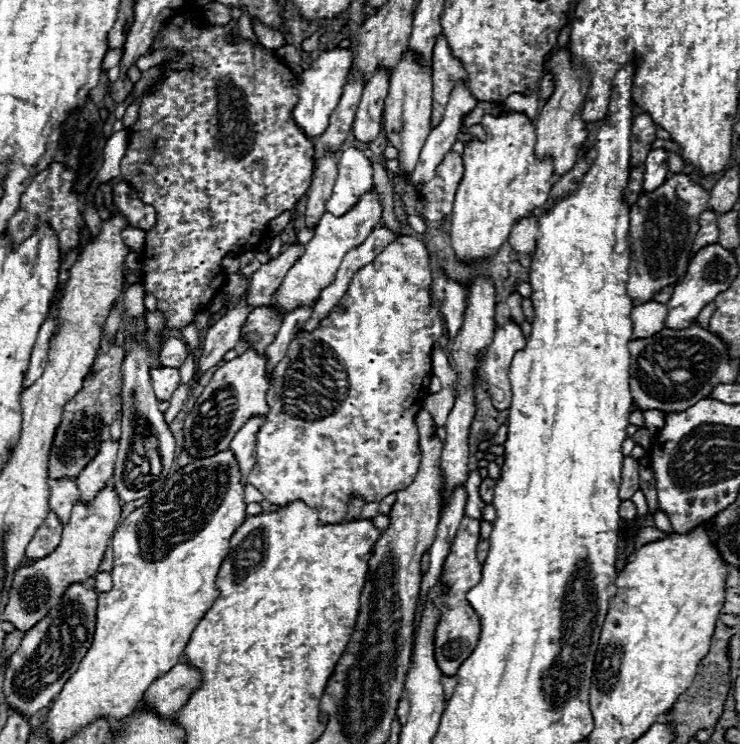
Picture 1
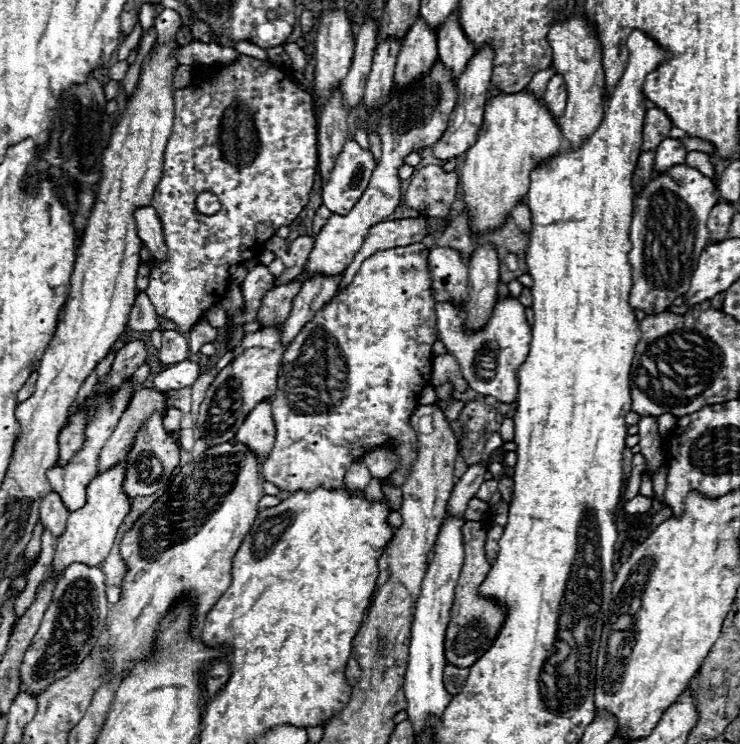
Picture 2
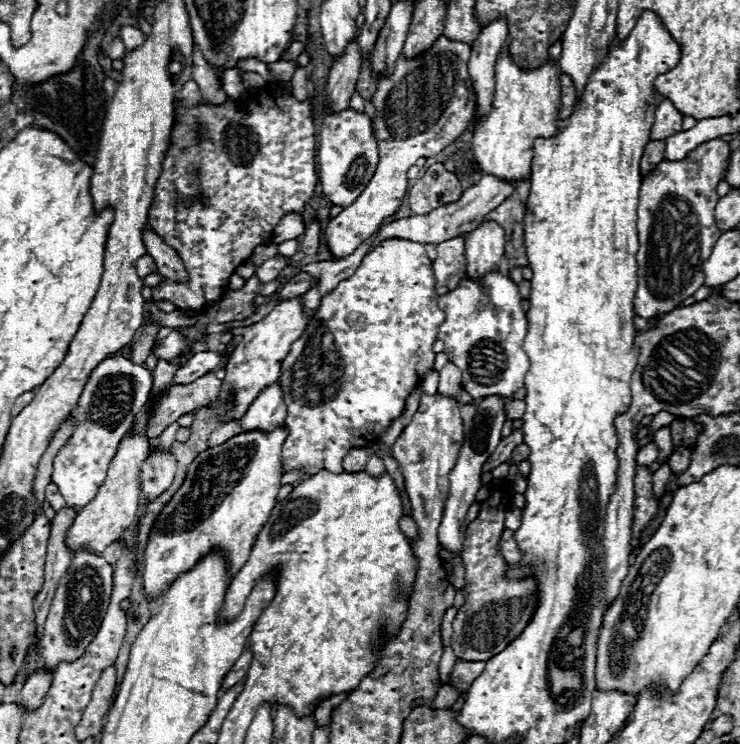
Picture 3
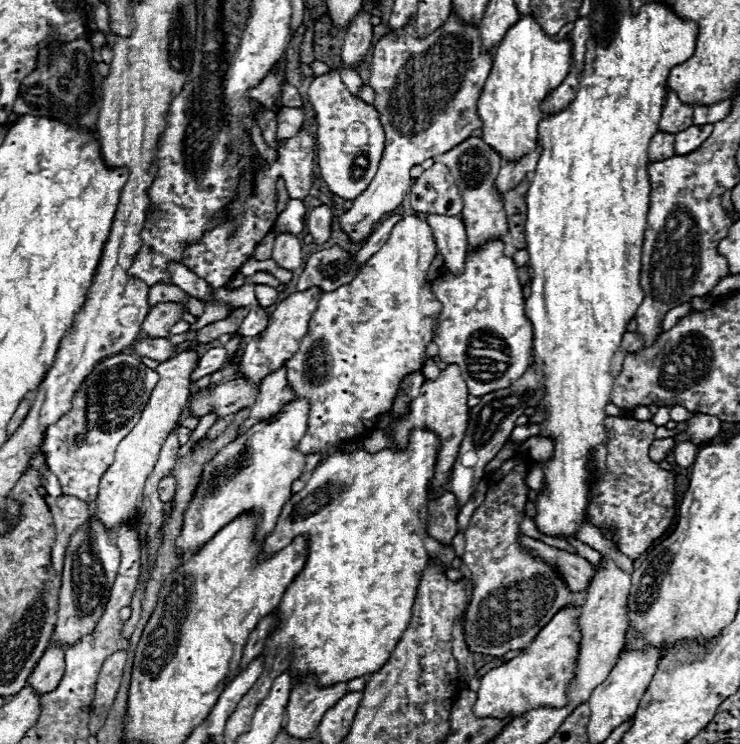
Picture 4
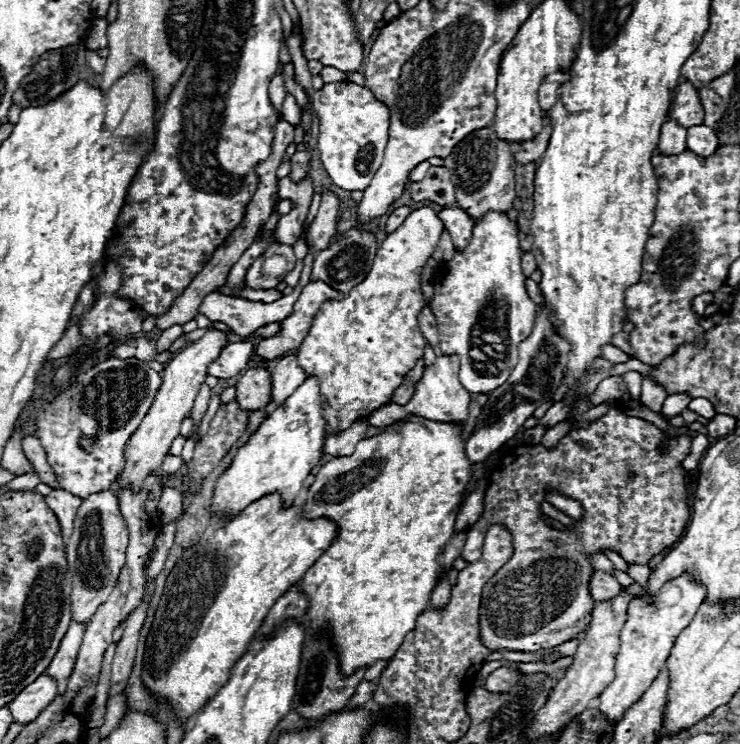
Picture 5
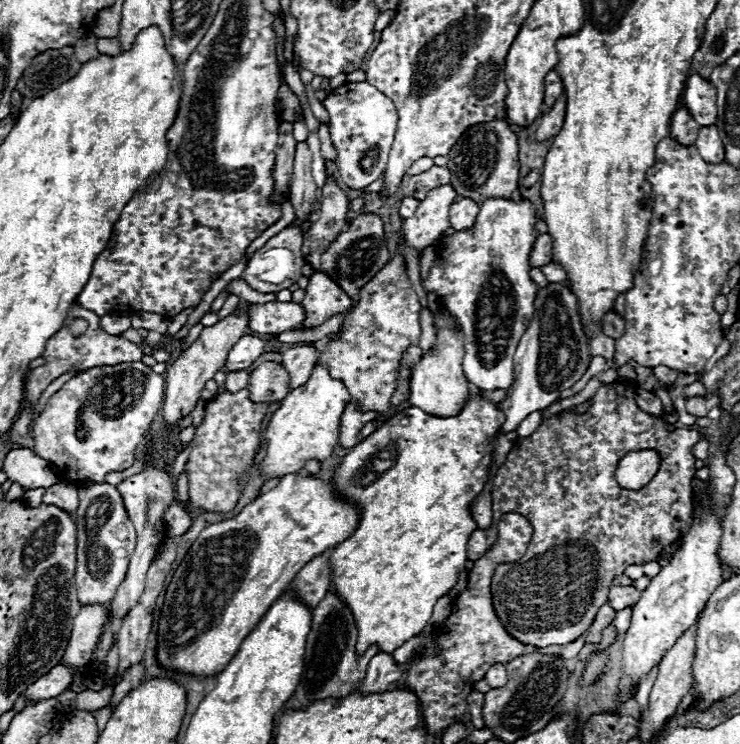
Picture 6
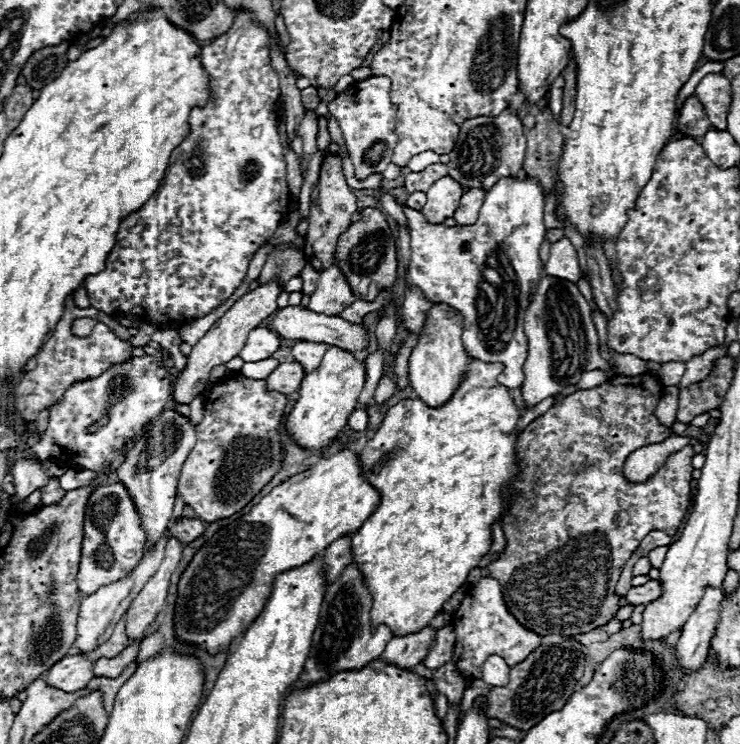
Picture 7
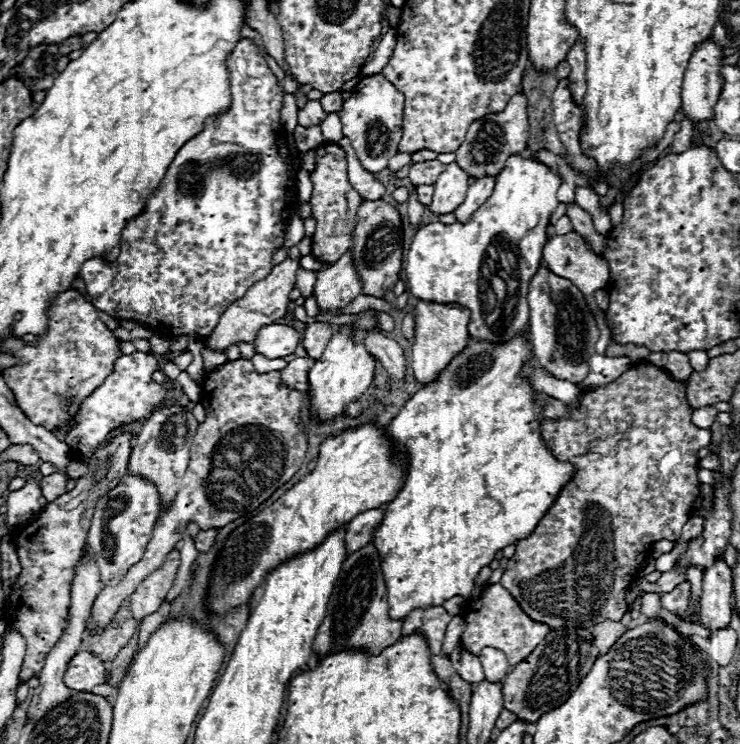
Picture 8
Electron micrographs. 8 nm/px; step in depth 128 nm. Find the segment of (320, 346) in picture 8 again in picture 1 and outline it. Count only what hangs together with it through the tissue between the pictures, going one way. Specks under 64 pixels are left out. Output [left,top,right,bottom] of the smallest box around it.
[230,416,264,484]

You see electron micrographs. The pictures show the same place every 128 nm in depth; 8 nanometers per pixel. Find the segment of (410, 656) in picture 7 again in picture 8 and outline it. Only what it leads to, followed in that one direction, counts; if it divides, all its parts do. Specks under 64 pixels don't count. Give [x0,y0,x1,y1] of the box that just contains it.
[402,606,452,656]

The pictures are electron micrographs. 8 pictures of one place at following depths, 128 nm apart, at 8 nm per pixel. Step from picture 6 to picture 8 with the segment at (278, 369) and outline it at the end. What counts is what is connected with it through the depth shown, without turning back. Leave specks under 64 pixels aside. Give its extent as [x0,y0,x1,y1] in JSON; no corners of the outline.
[280,358,314,394]

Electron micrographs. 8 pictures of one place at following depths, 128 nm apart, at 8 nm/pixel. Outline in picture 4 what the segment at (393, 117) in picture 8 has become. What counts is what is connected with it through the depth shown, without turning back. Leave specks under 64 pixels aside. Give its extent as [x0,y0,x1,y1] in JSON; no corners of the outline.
[308,70,384,200]

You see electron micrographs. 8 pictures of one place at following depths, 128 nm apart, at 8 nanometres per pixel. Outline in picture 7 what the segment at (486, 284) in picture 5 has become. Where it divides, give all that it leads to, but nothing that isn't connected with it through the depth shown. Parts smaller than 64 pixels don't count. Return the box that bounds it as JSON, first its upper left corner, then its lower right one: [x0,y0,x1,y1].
[402,178,546,390]

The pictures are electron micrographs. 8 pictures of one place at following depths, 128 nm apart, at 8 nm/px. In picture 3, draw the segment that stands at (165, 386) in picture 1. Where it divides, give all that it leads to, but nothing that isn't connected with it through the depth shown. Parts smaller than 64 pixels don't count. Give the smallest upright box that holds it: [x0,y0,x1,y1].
[172,352,220,384]

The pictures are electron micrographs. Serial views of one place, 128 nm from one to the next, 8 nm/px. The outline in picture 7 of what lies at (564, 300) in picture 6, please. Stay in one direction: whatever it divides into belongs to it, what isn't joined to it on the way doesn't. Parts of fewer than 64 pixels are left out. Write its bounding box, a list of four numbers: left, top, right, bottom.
[522,276,610,410]

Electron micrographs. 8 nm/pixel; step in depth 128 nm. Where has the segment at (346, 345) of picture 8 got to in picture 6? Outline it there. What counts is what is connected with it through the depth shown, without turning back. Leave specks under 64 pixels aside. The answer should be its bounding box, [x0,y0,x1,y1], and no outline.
[258,366,350,480]

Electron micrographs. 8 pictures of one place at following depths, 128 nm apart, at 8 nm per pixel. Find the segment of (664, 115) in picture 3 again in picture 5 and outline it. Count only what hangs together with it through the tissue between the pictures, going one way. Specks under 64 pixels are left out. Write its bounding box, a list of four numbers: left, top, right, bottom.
[668,82,704,128]

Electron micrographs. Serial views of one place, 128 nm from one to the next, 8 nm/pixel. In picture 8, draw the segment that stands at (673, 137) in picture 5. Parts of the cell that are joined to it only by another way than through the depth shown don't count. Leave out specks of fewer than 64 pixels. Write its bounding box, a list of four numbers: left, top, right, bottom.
[682,40,722,124]

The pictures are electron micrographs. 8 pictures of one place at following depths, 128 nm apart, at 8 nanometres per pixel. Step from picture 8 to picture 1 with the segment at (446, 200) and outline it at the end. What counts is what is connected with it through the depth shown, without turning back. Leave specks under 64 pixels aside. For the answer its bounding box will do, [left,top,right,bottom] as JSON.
[248,236,444,524]

